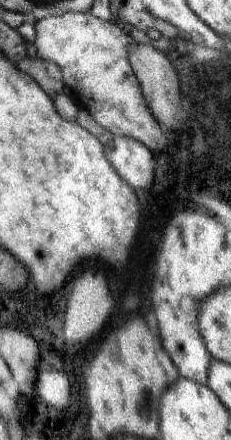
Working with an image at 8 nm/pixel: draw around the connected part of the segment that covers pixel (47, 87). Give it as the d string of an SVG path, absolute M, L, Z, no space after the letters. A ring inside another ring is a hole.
M28 55L16 63L20 71L30 74L33 80L46 91L46 93L54 98L57 94L63 93L65 83L61 69L54 63L43 60L40 57L31 59Z

